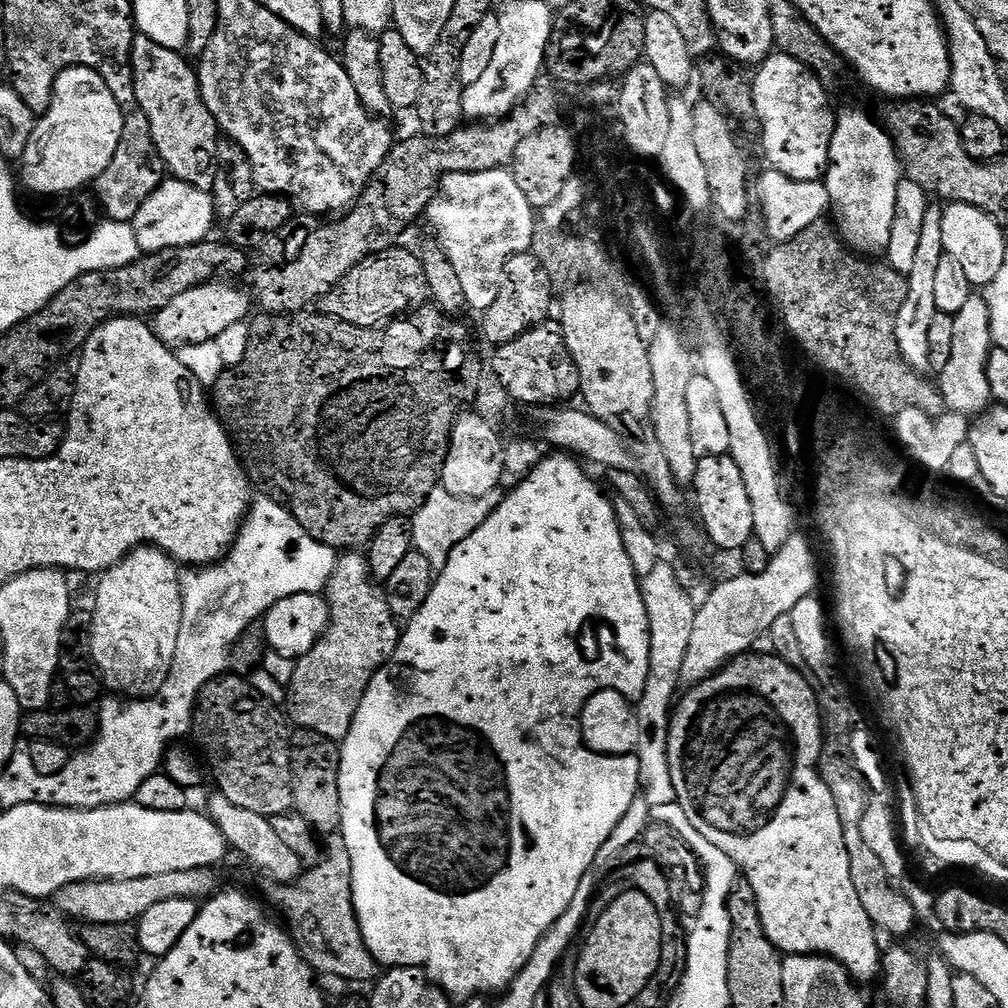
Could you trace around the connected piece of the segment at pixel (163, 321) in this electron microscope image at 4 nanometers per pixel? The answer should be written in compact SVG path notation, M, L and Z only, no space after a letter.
M220 283L203 284L194 290L186 290L186 294L178 294L178 298L174 298L174 302L170 302L165 308L155 313L156 337L169 346L206 344L215 341L216 336L222 334L222 330L227 330L235 324L245 323L249 319L249 293L244 290L239 292L232 284Z

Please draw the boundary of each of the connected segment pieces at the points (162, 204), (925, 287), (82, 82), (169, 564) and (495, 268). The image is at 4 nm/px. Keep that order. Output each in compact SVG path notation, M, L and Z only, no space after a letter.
M165 178L142 202L130 223L138 238L141 253L147 254L161 252L163 248L201 244L213 235L212 223L217 223L217 220L211 191L195 188L175 178Z
M936 206L929 207L926 220L922 222L922 239L918 242L918 251L914 261L914 270L906 273L908 293L906 302L902 302L902 310L898 310L896 319L896 341L902 358L914 371L921 374L930 369L930 322L934 322L937 312L934 302L934 277L938 270L938 262L944 254L942 246L942 218L941 209Z
M67 68L56 80L50 106L46 114L37 119L34 134L30 134L30 142L18 161L21 166L20 172L18 168L19 183L40 196L60 196L63 192L75 194L91 185L114 158L114 150L118 149L122 138L124 117L125 113L121 112L114 94L110 94L110 86L102 82L98 73L89 68Z
M145 546L135 548L127 556L123 556L112 568L99 577L100 585L96 588L96 613L92 616L92 636L90 635L90 655L93 665L102 677L103 683L108 684L116 693L124 698L151 698L160 691L166 682L168 672L172 669L172 659L174 650L178 650L178 630L182 630L182 590L180 589L180 578L182 572L172 557L166 555L161 548L155 546Z
M495 168L489 172L448 173L440 179L436 197L426 209L435 239L453 264L462 282L465 302L469 309L484 313L498 298L502 266L512 256L528 252L538 227L537 213L531 202L518 190L511 171Z

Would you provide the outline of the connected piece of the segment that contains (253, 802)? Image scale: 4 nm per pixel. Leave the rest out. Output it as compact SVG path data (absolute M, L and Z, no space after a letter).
M225 674L216 677L200 691L196 699L196 711L192 714L191 735L196 735L195 747L208 759L207 767L210 776L216 779L219 795L230 798L234 806L242 806L242 810L254 810L254 814L262 814L269 818L281 816L284 812L293 811L292 802L292 753L290 736L284 733L285 717L280 717L281 709L271 704L245 677Z

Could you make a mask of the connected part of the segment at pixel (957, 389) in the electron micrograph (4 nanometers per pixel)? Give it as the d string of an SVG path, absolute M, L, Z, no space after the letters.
M973 294L966 306L954 314L954 343L951 345L950 362L946 362L946 370L938 374L938 387L944 406L947 411L975 418L987 412L993 403L990 382L986 382L986 362L994 345L990 330L990 310L983 295Z

